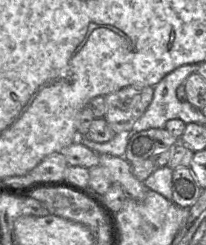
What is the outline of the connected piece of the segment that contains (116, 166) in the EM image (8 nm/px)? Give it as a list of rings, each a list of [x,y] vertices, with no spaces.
[[[98,154],[99,165],[103,167],[112,183],[118,184],[128,198],[144,200],[148,188],[133,174],[132,165],[124,157]]]

